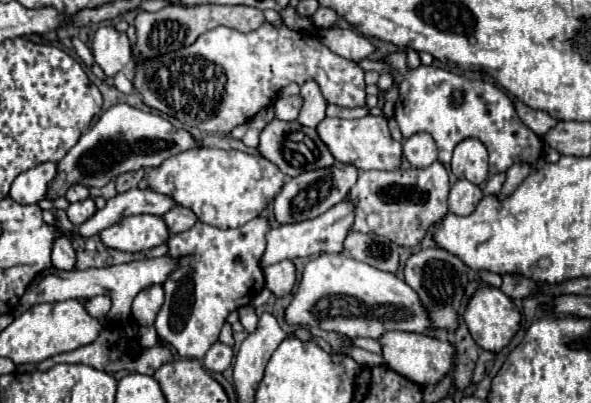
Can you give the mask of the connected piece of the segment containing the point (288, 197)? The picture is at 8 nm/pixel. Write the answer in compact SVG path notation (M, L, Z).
M347 166L347 168L323 168L323 170L313 170L313 172L303 172L297 178L291 178L283 190L277 194L273 208L275 208L275 220L279 224L297 224L303 220L311 220L321 216L323 212L327 212L329 208L333 208L335 204L339 204L349 190L353 188L357 180L357 168Z

